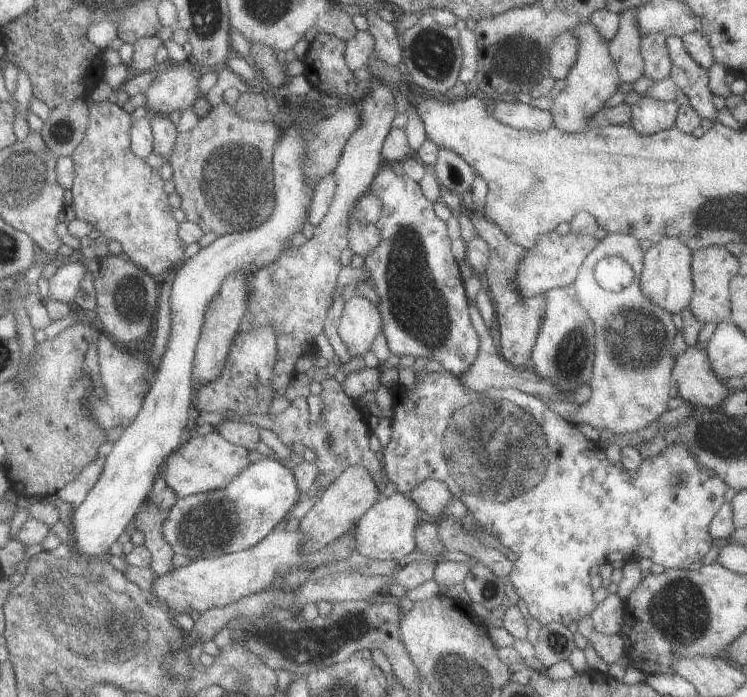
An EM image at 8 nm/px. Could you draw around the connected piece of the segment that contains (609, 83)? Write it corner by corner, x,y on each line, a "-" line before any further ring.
584,21
578,23
575,27
572,27
571,33
577,38
578,52
574,64
570,67
569,73
565,76
564,88
553,98
552,106
549,111
553,116
553,126
559,131
565,133
585,133
588,129
592,129
589,126
589,120
602,109
606,108
606,101
614,93
619,92
619,86
624,83
618,74
614,61
609,55
608,41
603,39
598,30
590,21

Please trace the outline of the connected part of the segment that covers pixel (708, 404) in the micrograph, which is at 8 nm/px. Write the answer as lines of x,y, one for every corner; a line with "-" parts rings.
687,346
676,358
672,382
678,386
677,396
693,408
718,409
731,391
714,374
705,349

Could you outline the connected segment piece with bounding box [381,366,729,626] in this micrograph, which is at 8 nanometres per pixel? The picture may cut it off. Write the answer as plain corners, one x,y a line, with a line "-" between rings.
444,368
440,372
428,372
423,370
416,376
416,388
410,392
406,386
394,385
391,392
394,396
394,409
392,418
392,439
381,453
385,461
385,472
388,481
392,481
399,489
398,492
412,492
429,479
438,479
447,482
451,486
453,496
459,498
472,514
478,525
499,540
500,546
511,547
518,552
518,558
513,562
512,570
508,578
520,600
527,606
528,616
536,618
541,625
548,625
552,621
568,625
572,620
578,622
583,616
589,615
597,605
593,599
592,587
588,570
592,566
611,564
621,560
627,563
641,558
650,558
653,564
662,564
666,569
688,569
692,562
699,561
712,546
712,538
709,535
709,524
718,512
718,509
726,502
724,494
729,486
720,477
716,477
710,469
704,469
697,463
695,456
687,449
683,442
673,442
666,450
662,450
656,456
643,459
637,471
629,471
617,468
614,463
608,461
605,449
599,442
591,441
564,417
551,411
546,404
535,396
523,393
516,389
492,388
481,393
471,391
460,378

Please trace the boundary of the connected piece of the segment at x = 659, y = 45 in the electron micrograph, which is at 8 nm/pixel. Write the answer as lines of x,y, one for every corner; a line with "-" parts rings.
653,32
641,40
640,50
645,62
644,77
659,81
671,73
672,59
665,46
667,38
664,33

